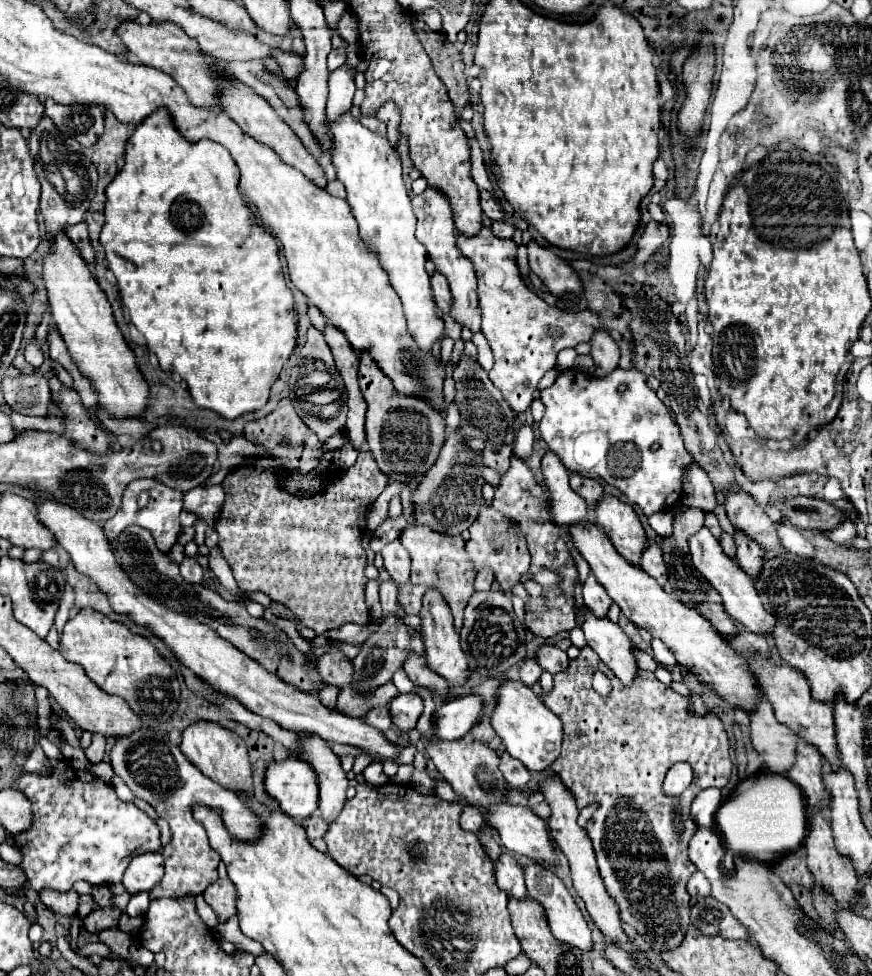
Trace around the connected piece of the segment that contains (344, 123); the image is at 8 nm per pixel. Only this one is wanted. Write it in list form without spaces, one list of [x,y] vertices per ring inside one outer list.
[[[350,114],[336,122],[326,122],[334,142],[334,166],[338,180],[346,186],[346,200],[358,220],[360,236],[368,250],[376,254],[378,262],[388,272],[390,284],[398,292],[404,304],[408,332],[424,354],[430,354],[434,344],[444,334],[444,320],[436,314],[436,302],[430,288],[430,276],[426,272],[426,250],[416,240],[416,216],[412,214],[410,196],[402,178],[402,160],[390,142],[368,128],[364,128]]]

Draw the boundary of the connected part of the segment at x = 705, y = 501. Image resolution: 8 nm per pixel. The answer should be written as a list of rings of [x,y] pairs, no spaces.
[[[694,462],[686,468],[686,474],[684,474],[682,504],[696,506],[696,508],[700,508],[704,512],[714,510],[714,506],[716,506],[714,486],[710,484],[710,478]]]

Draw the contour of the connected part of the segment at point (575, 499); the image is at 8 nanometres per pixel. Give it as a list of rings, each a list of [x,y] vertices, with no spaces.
[[[554,452],[544,454],[542,476],[550,494],[550,514],[560,530],[568,532],[574,522],[588,520],[588,504],[570,488],[568,472]]]

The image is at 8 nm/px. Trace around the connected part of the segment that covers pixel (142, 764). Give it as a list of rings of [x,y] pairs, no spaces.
[[[138,728],[138,732],[134,732],[134,736],[126,736],[126,740],[114,740],[110,750],[110,764],[116,776],[124,780],[124,784],[136,794],[136,798],[152,804],[158,810],[158,816],[164,818],[172,830],[172,842],[162,848],[166,874],[150,890],[150,898],[196,896],[218,878],[218,852],[210,848],[204,826],[194,820],[192,806],[204,804],[208,808],[222,810],[228,832],[238,840],[258,838],[262,822],[258,816],[254,816],[254,812],[246,808],[242,800],[238,800],[238,794],[218,786],[208,776],[202,776],[202,772],[198,772],[198,768],[194,768],[194,764],[186,760],[176,744],[162,736],[156,736],[152,730]]]

